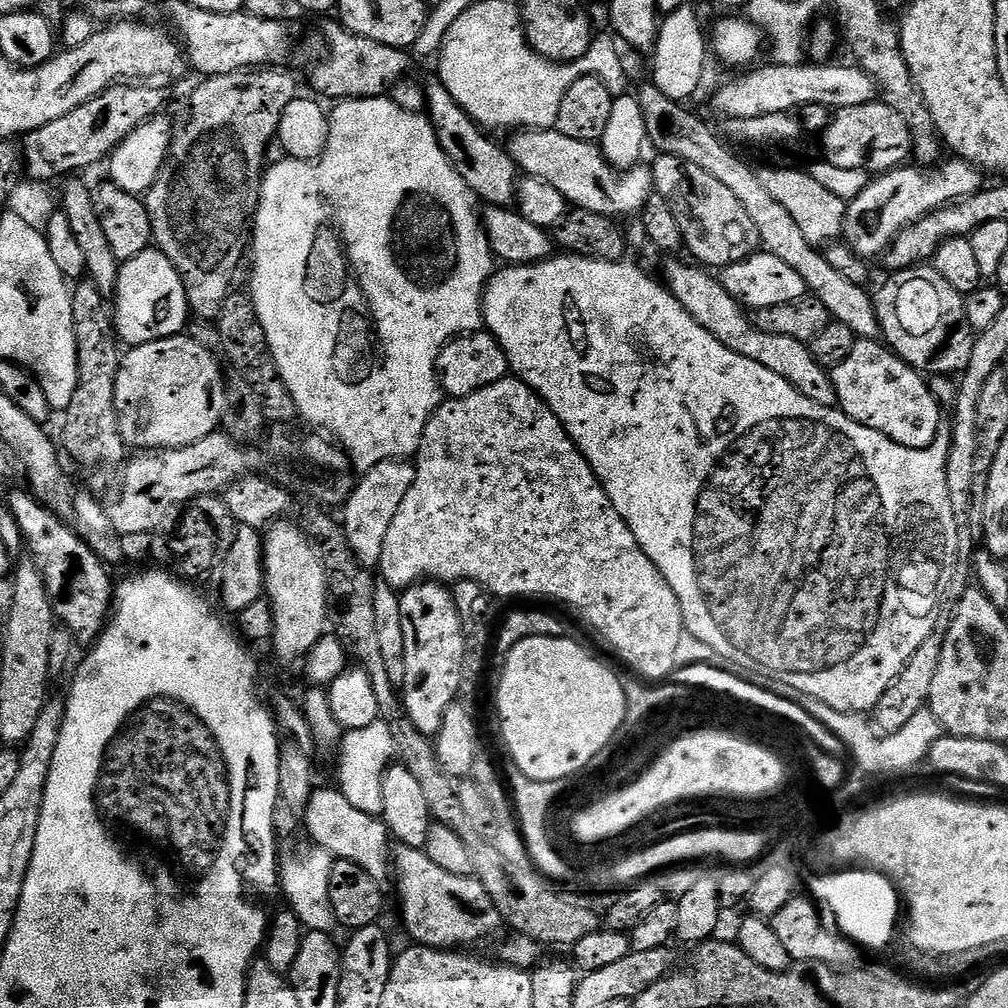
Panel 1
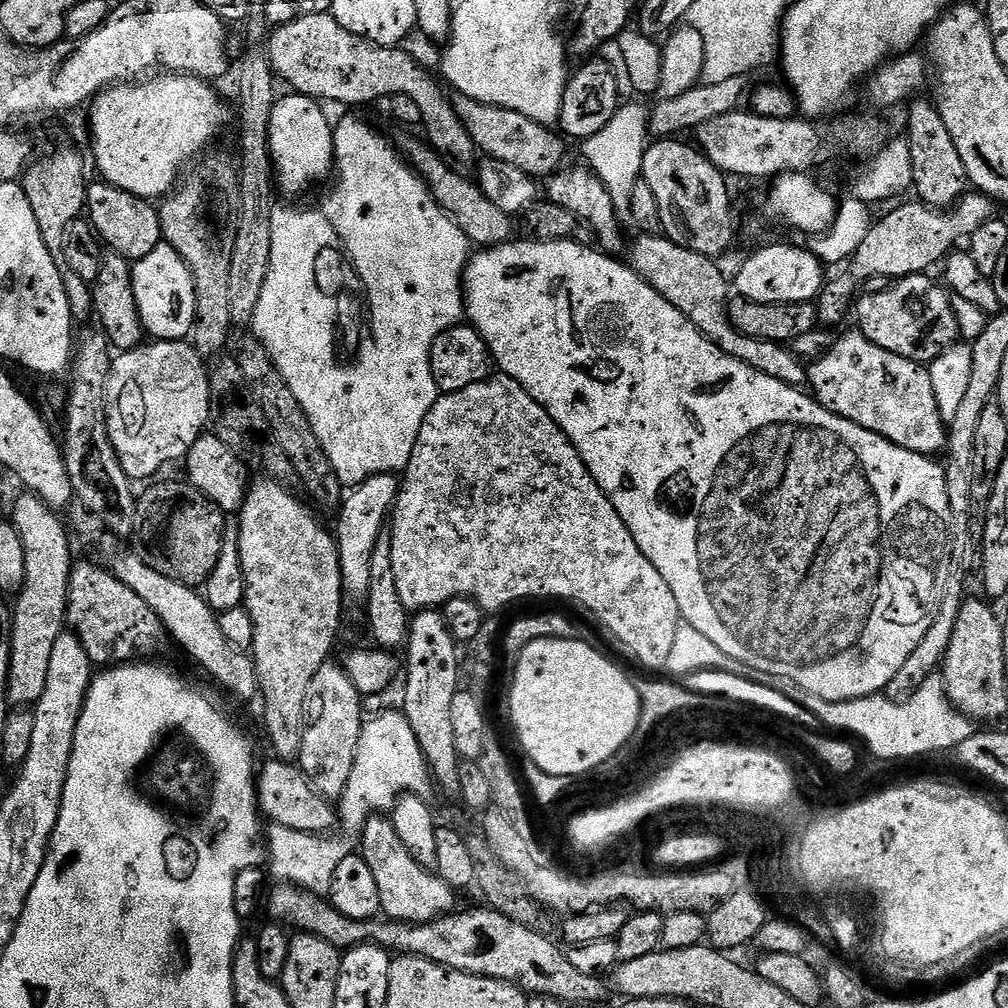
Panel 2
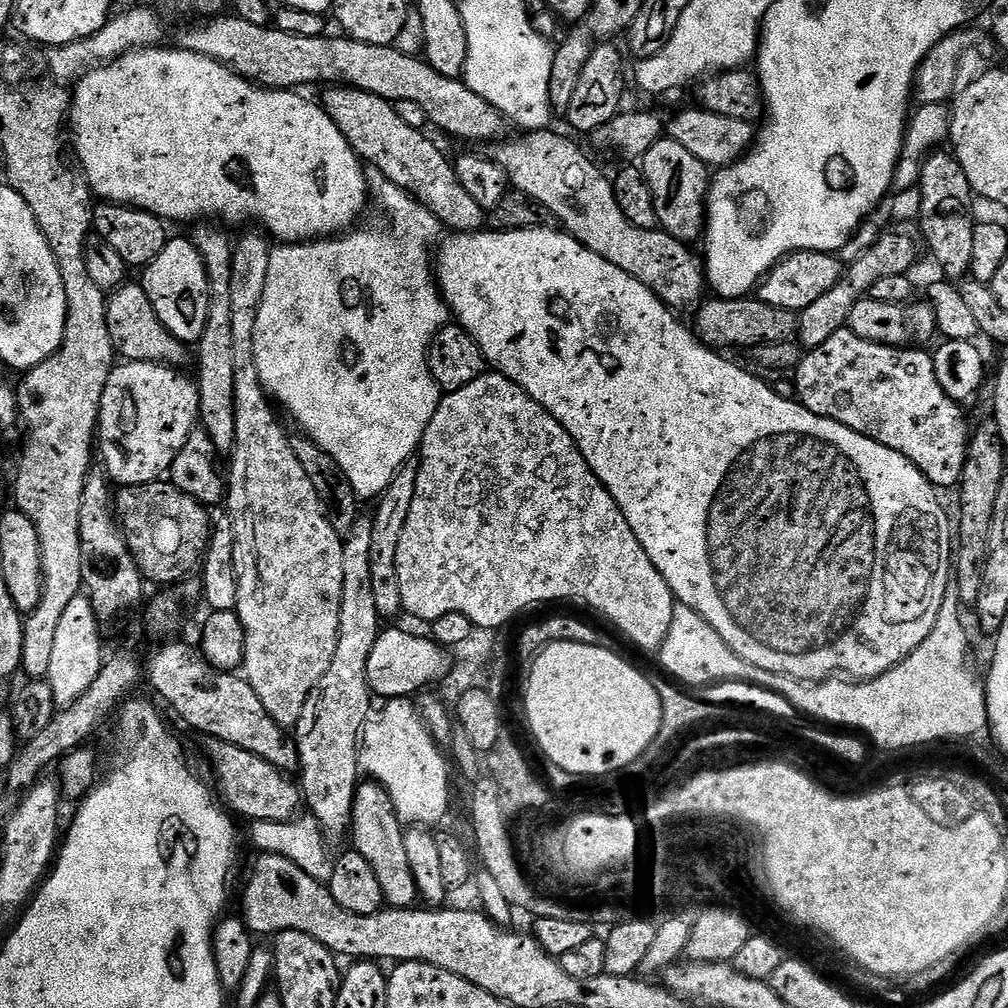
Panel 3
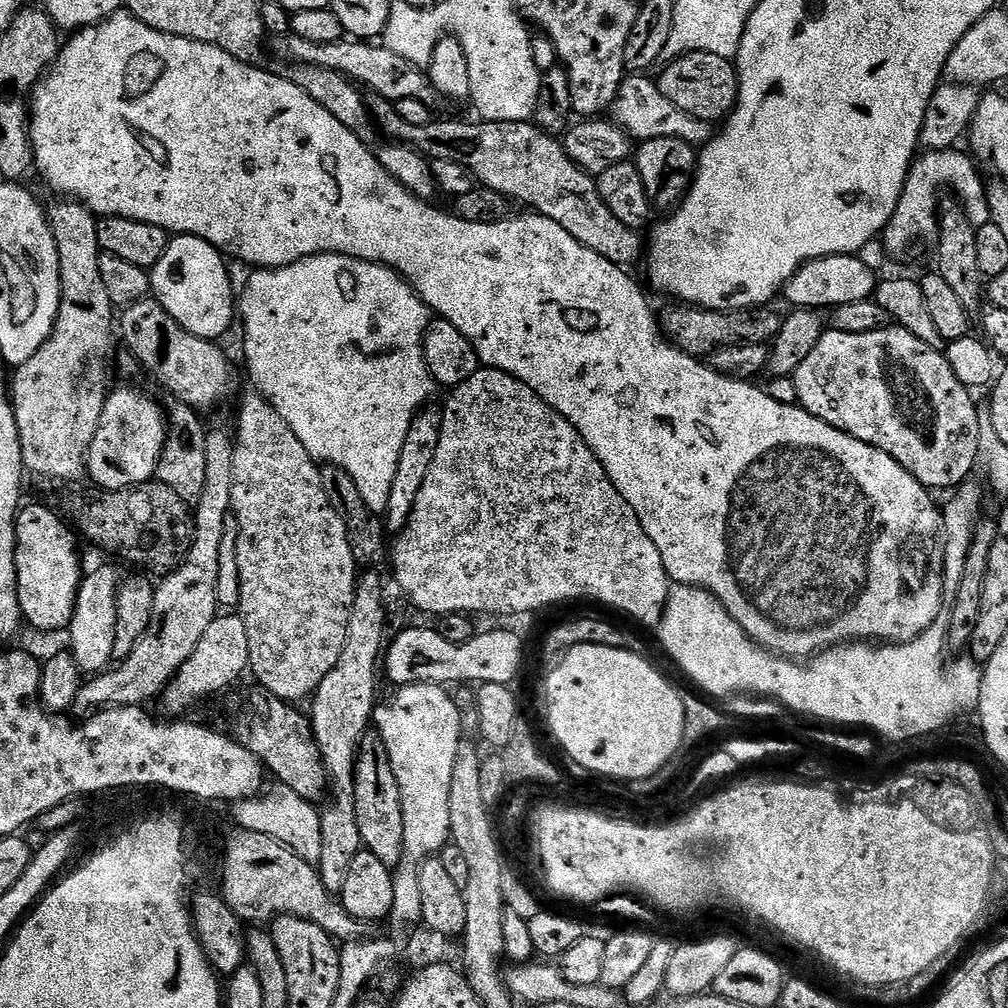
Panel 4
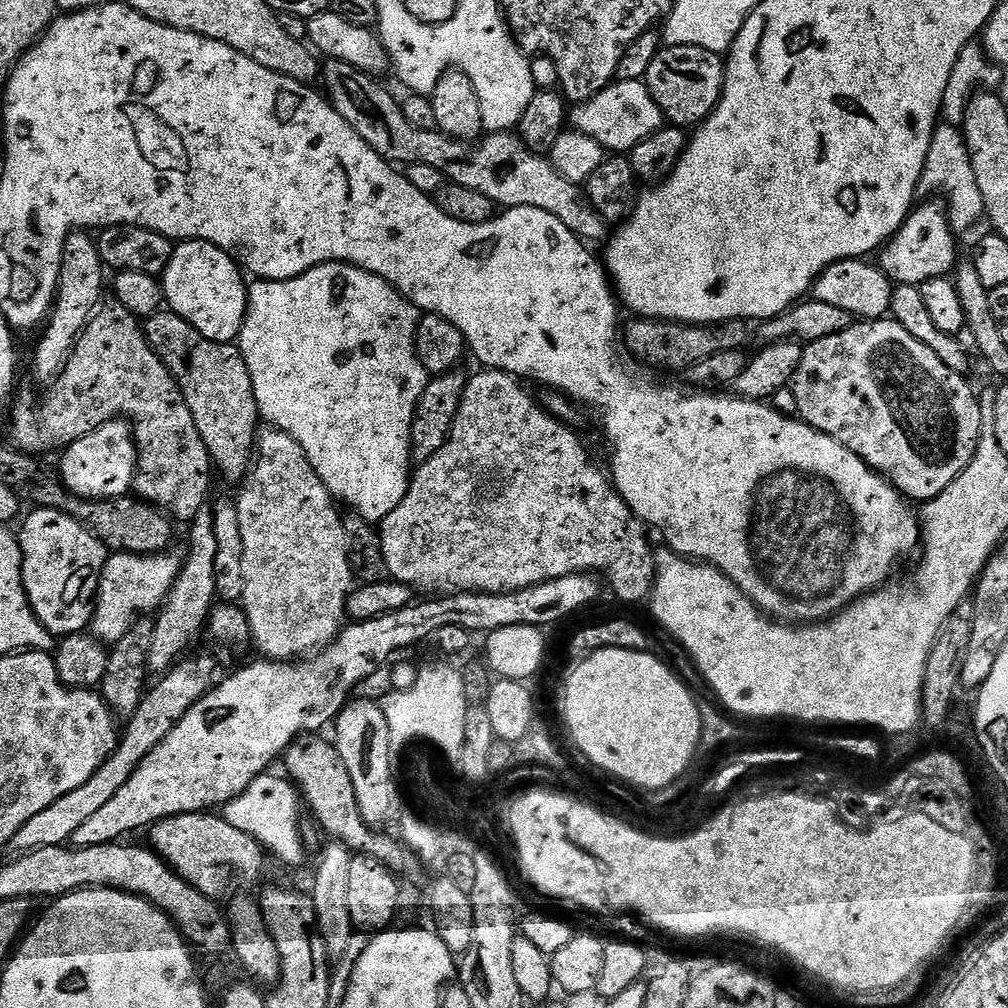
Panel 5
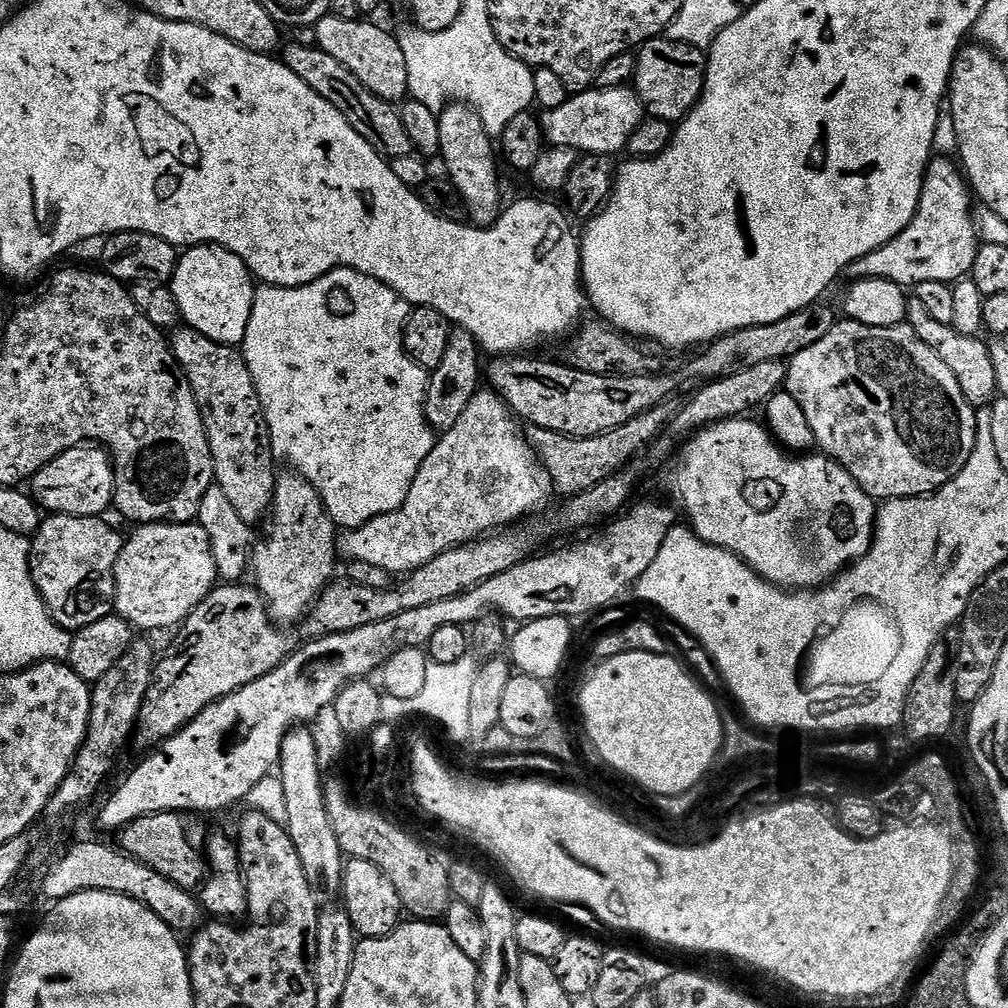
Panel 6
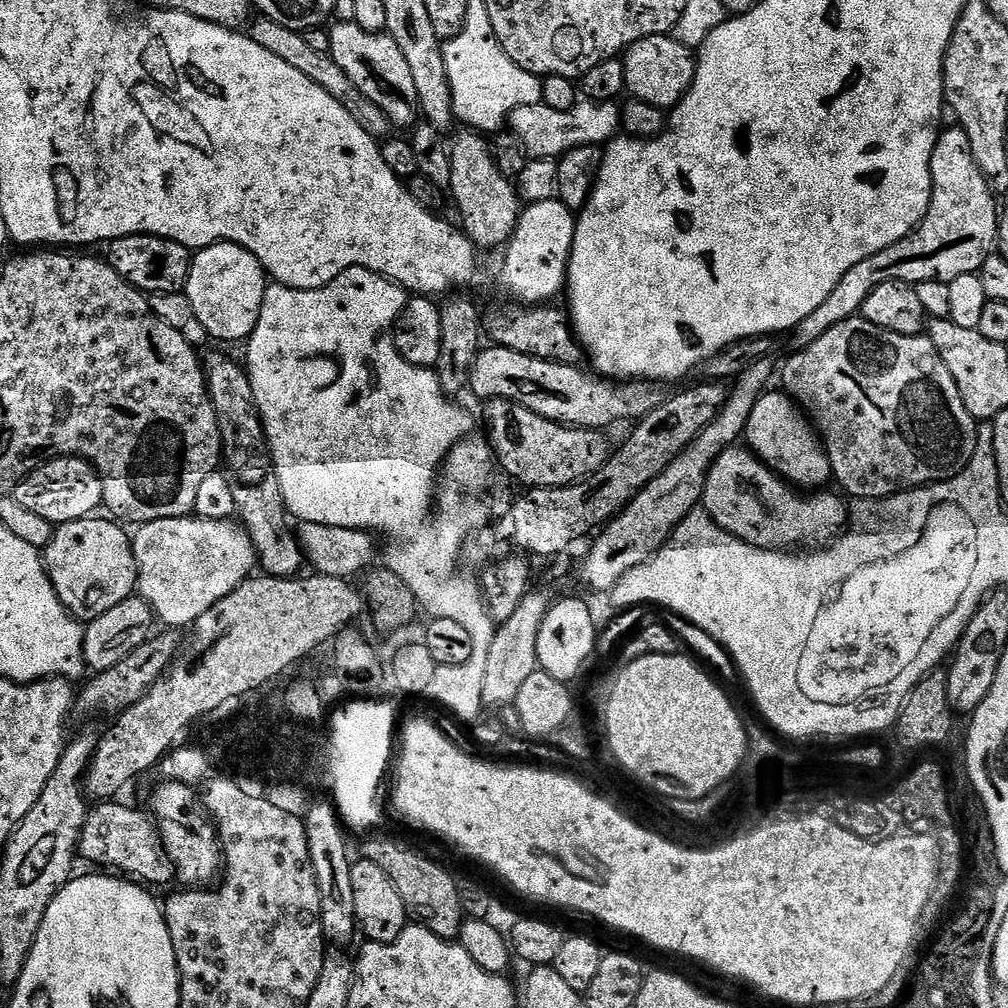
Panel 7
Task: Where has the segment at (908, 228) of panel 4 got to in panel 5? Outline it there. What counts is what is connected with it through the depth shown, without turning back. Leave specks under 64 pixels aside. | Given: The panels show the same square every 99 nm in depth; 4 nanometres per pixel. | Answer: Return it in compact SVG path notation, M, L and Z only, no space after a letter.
M942 122L937 125L935 134L932 135L931 138L930 149L928 155L926 156L926 164L923 167L922 178L919 179L918 192L919 195L924 198L935 194L940 194L936 192L942 192L946 196L946 198L944 197L944 202L948 210L948 221L951 222L951 228L953 232L957 234L963 234L963 232L972 229L980 220L981 222L983 221L983 218L985 217L985 202L982 199L982 193L979 192L978 181L976 181L975 179L974 166L972 161L970 160L969 148L965 144L963 131L957 125L952 125L947 122Z

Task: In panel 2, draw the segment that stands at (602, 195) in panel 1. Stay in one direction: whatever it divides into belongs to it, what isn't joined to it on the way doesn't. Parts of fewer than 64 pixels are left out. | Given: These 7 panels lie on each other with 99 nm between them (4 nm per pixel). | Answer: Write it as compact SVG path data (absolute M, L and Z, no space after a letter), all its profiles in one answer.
M457 95L454 103L458 118L466 130L470 130L470 138L474 138L477 153L490 160L510 162L510 166L518 166L518 170L533 178L547 178L561 171L565 163L565 141L549 125L534 122L526 118L526 114L518 114L518 110L506 110L502 106L478 102L470 96Z

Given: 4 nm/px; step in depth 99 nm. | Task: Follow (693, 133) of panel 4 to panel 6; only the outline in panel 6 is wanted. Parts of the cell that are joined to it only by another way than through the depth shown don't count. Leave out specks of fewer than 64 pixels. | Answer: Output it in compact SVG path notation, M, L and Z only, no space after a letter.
M593 86L588 89L587 92L578 92L572 95L569 95L567 98L569 100L564 100L561 102L557 108L552 108L548 113L543 113L542 123L544 125L544 139L547 141L551 147L554 148L571 148L573 153L576 154L587 154L589 156L598 156L601 158L612 158L617 154L615 152L623 153L625 149L628 147L628 143L630 142L630 138L634 134L636 130L638 130L640 124L646 119L646 113L644 111L644 103L640 101L640 95L635 92L631 87L625 86L622 88L614 88L611 86L603 86L604 88L600 88L601 86Z

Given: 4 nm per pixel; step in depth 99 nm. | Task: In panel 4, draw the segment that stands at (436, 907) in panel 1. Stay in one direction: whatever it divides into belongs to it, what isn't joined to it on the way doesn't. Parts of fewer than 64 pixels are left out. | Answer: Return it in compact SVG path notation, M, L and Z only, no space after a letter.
M369 730L364 733L356 755L356 777L354 778L354 802L360 843L374 858L386 862L393 870L399 869L404 859L404 823L402 822L402 794L398 790L398 778L390 766L386 746L380 733Z

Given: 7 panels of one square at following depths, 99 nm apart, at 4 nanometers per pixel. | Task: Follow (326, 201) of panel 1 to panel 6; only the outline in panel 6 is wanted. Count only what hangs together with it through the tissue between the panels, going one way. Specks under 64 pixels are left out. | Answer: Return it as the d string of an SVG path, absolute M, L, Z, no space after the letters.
M336 268L330 274L297 288L273 288L260 286L256 289L254 306L250 314L250 326L246 326L242 355L254 378L258 398L262 402L264 417L268 423L268 435L272 437L272 455L284 460L297 473L316 488L325 510L341 529L358 528L387 512L398 510L406 502L406 494L438 436L424 416L424 400L427 398L429 373L408 357L404 348L404 327L408 321L410 305L390 286L378 282L353 268Z

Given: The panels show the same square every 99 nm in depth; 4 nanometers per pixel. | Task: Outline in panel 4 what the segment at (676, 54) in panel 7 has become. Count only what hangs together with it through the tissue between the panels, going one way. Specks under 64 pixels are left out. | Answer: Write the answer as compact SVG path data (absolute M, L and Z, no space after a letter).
M691 52L679 56L676 60L667 61L659 72L658 83L662 94L666 94L666 98L670 98L674 106L678 106L678 110L686 110L686 114L694 118L720 122L736 104L740 85L740 77L736 75L736 65L726 58L718 58L718 54Z

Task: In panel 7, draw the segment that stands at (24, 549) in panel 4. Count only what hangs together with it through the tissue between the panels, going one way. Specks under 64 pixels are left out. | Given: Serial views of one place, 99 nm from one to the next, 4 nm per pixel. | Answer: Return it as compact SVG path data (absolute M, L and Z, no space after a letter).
M96 519L75 520L69 524L59 525L52 533L52 541L42 552L42 556L44 556L42 567L48 573L48 581L54 586L64 607L81 622L91 622L102 614L106 614L106 610L114 610L114 606L118 606L118 602L129 599L138 588L136 559L132 553L129 533L124 533L125 529L115 519Z

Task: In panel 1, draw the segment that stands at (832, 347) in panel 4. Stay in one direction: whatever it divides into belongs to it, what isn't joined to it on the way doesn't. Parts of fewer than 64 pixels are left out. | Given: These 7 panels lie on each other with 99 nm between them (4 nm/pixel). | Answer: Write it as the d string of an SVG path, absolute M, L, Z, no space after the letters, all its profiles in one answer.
M857 339L854 350L850 350L850 356L844 362L838 362L838 366L831 369L830 375L839 411L845 412L854 422L870 430L878 430L878 434L907 448L931 448L937 443L942 405L931 393L929 381L880 340Z

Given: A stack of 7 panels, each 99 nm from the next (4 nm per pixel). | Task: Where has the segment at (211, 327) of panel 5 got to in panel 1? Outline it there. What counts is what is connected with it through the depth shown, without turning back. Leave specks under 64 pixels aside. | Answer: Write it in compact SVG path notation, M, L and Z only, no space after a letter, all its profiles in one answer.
M153 246L121 263L114 293L114 323L116 335L125 345L135 346L181 335L187 320L190 320L190 313L184 283L164 252Z

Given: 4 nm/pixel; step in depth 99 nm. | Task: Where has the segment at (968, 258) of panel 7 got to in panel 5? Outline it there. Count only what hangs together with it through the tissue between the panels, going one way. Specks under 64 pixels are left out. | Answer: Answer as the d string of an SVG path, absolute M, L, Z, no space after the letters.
M928 198L920 203L913 207L905 218L904 225L878 252L879 268L896 284L919 286L930 280L939 280L947 277L958 263L958 255L956 256L958 236L948 221L947 207L936 198Z

